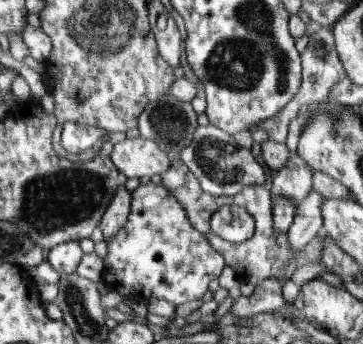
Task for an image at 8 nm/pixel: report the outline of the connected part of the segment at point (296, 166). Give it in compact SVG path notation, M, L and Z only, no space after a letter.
M291 155L288 163L276 172L272 180L272 200L284 195L298 206L312 190L314 176L313 169L300 156Z

